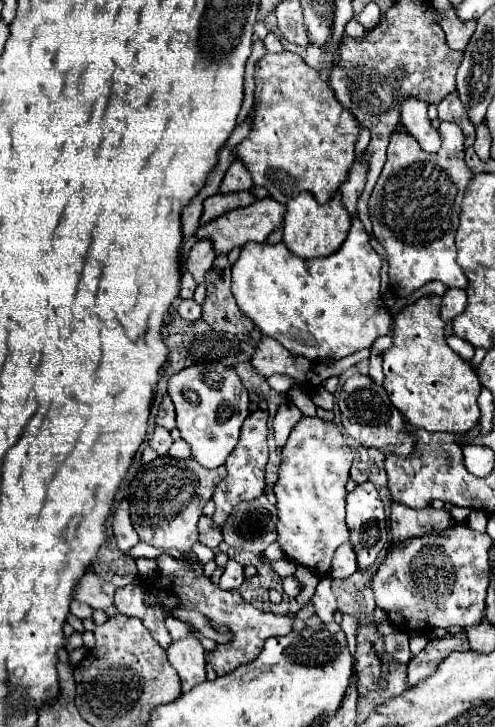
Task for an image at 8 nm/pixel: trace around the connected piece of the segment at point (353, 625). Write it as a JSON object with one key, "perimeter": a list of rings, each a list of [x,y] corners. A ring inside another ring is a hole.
{"perimeter":[[[343,614],[342,619],[343,621],[341,622],[340,626],[346,635],[348,649],[353,656],[356,651],[355,631],[358,626],[358,621],[355,621],[354,617],[350,616],[349,614]]]}

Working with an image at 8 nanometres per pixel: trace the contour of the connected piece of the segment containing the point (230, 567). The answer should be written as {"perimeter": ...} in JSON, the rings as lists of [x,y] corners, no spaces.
{"perimeter":[[[228,560],[226,570],[224,570],[222,578],[220,578],[220,586],[224,590],[234,590],[234,588],[240,588],[242,580],[244,580],[244,566],[234,562],[234,560]]]}

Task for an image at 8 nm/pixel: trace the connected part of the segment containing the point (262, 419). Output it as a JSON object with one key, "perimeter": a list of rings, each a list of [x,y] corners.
{"perimeter":[[[256,410],[252,412],[244,426],[242,426],[242,432],[240,432],[240,440],[236,444],[236,448],[232,450],[232,454],[228,456],[226,460],[226,478],[220,480],[220,484],[216,486],[214,490],[214,504],[216,504],[216,512],[212,514],[212,520],[216,526],[222,526],[224,520],[228,518],[228,514],[232,512],[232,508],[242,502],[242,500],[252,500],[252,498],[258,498],[264,488],[266,488],[266,482],[264,482],[264,468],[266,468],[266,462],[268,462],[268,444],[266,444],[266,434],[268,434],[268,412],[266,410]]]}

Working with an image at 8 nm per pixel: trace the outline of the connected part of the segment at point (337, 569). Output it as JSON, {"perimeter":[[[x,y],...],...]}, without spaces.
{"perimeter":[[[348,542],[342,544],[342,546],[338,546],[338,550],[334,552],[330,576],[332,576],[332,578],[348,578],[348,576],[354,574],[356,570],[358,570],[358,566],[356,566],[356,558],[354,558],[352,546],[350,546]]]}

